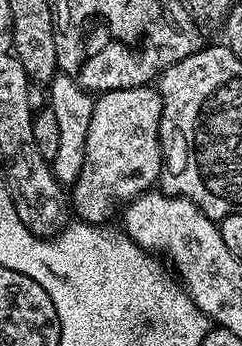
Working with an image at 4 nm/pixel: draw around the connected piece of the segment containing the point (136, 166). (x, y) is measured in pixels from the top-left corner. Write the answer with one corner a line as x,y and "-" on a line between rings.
152,85
132,86
131,88
119,88
118,90
106,90
96,95
93,103
93,111
91,112
91,128
87,128
87,148
85,149
85,159
83,160
83,168
79,172
77,181
71,187
71,210
80,221
90,224
105,224
109,217
126,204
133,201
141,194
152,191
158,185
161,177
161,137
159,136
159,120
163,112
163,104
161,103
161,93

